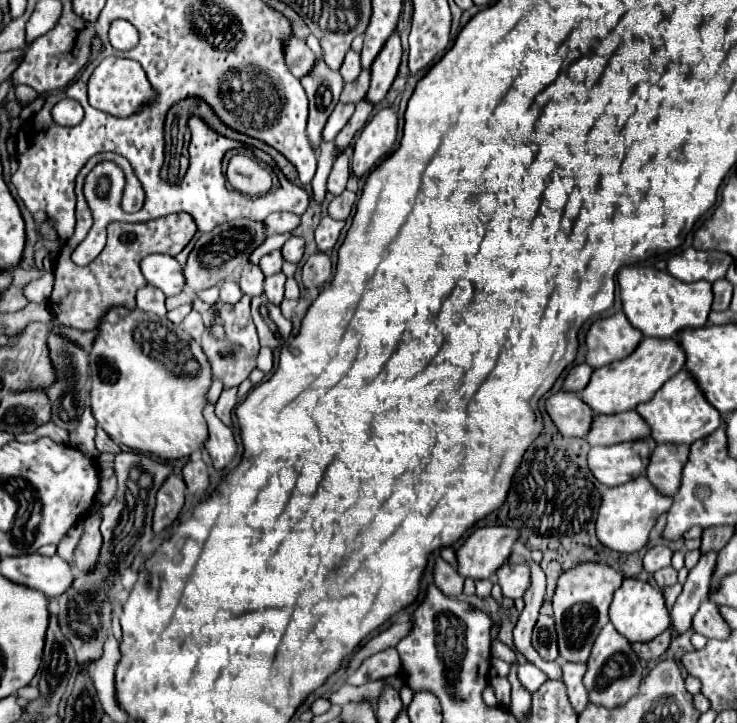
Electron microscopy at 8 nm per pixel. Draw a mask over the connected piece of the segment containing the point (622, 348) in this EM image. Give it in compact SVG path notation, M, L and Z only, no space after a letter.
M617 312L609 318L599 318L589 326L585 336L585 362L591 368L599 368L609 362L627 358L637 348L641 338L643 334L629 324L623 312Z

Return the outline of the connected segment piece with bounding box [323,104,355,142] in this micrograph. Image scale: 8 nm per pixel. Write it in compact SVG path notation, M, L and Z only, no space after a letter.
M337 104L333 114L327 120L327 128L323 130L323 140L335 140L337 134L343 130L343 126L349 122L349 118L355 112L355 104Z

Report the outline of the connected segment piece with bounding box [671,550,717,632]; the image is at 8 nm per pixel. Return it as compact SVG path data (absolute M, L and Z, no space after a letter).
M711 550L711 552L703 552L697 566L689 570L689 578L683 584L683 592L671 610L673 628L677 632L685 632L691 626L691 620L699 610L701 602L707 600L715 566L717 566L717 552Z

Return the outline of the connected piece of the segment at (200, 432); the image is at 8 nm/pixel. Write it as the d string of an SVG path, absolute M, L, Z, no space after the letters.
M113 308L99 324L101 334L91 346L91 410L99 426L119 444L133 452L149 452L161 460L189 458L193 452L203 450L209 438L203 408L207 404L207 390L211 386L211 364L201 344L197 344L181 326L155 314Z

